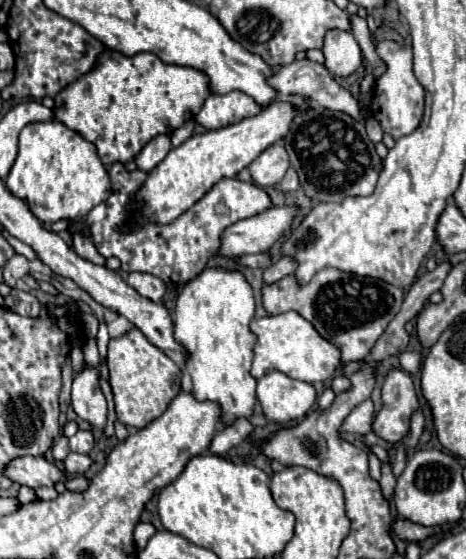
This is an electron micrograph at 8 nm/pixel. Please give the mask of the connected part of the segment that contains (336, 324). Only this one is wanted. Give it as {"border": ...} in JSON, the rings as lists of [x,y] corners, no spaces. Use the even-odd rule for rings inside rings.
{"border":[[[335,269],[319,271],[311,283],[307,283],[307,287],[295,287],[295,279],[291,279],[291,275],[273,285],[263,285],[263,307],[269,315],[297,311],[317,329],[323,339],[341,351],[343,363],[361,361],[371,353],[387,325],[399,313],[403,299],[403,289],[395,285]]]}

